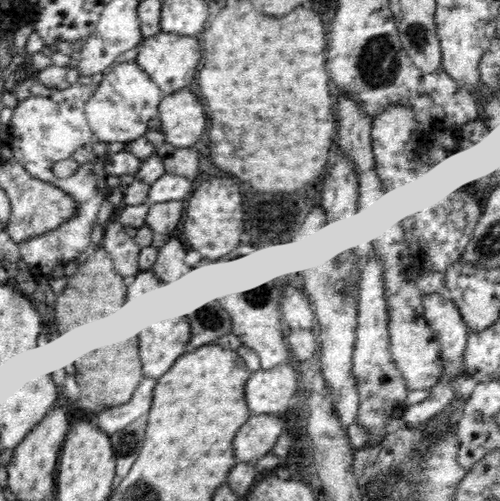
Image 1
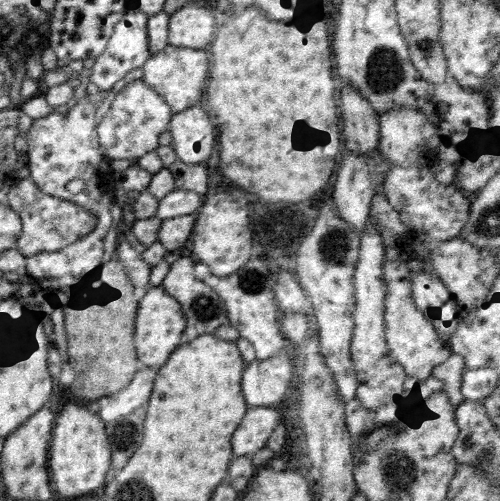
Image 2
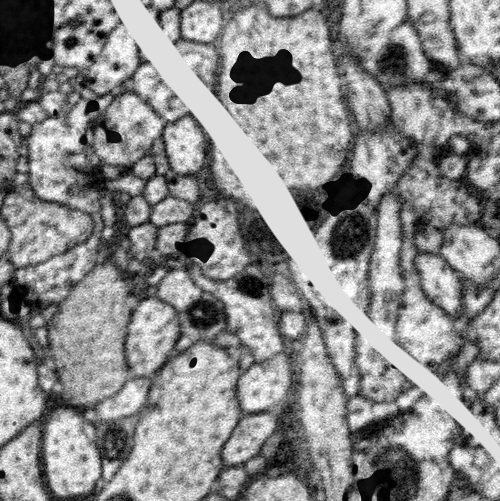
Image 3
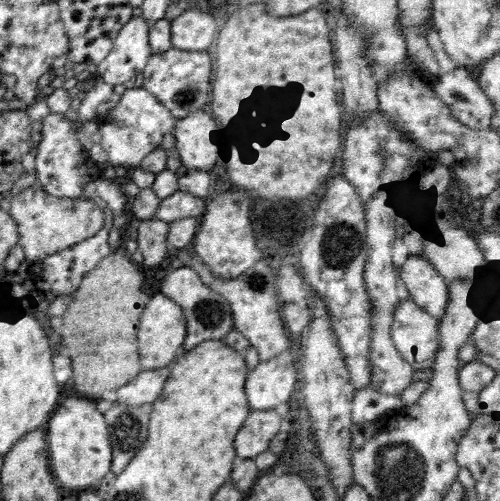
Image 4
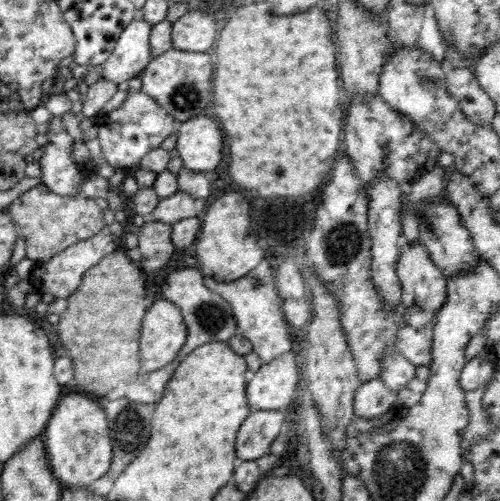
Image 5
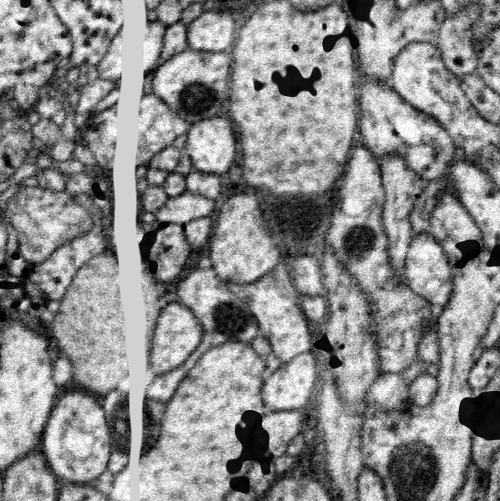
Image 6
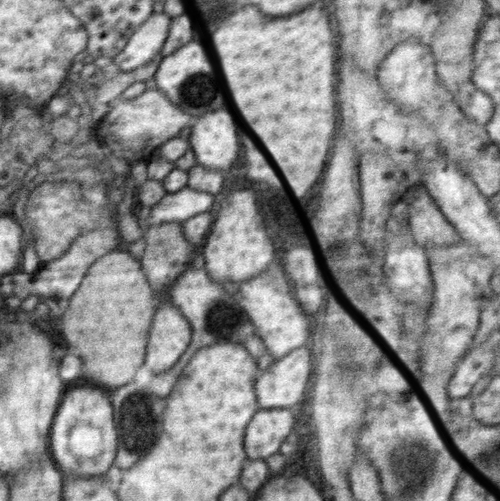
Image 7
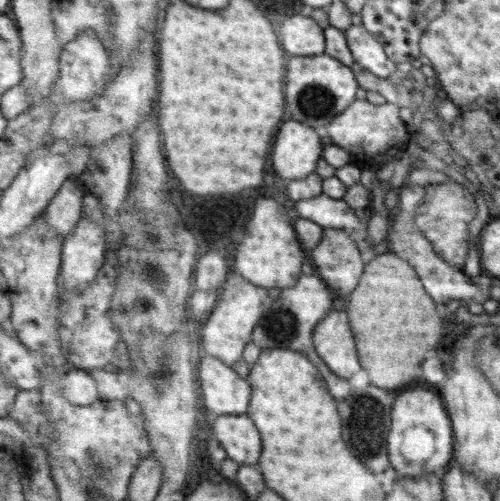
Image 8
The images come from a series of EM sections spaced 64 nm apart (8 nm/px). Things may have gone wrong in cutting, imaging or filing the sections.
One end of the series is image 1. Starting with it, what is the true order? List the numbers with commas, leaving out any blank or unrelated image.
1, 2, 3, 4, 5, 6, 7, 8

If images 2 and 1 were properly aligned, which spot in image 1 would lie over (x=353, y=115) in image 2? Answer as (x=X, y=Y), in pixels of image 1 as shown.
(x=347, y=105)

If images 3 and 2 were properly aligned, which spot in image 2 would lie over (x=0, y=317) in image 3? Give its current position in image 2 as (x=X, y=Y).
(x=15, y=305)

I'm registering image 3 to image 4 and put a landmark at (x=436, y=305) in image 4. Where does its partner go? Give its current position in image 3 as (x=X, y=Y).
(x=448, y=296)

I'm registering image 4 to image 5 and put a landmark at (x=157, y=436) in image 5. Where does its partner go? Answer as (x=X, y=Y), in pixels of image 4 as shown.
(x=157, y=436)

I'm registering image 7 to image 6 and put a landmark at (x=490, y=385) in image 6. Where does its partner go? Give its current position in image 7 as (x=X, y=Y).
(x=470, y=393)

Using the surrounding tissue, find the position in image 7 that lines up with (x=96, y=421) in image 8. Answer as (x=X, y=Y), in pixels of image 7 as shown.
(x=415, y=413)

